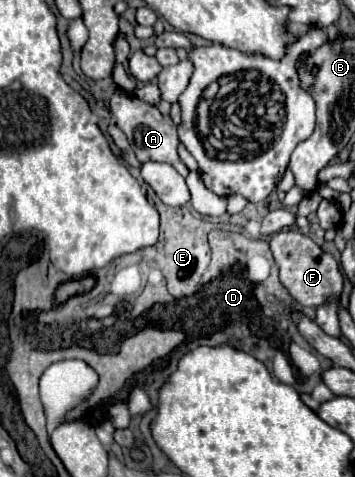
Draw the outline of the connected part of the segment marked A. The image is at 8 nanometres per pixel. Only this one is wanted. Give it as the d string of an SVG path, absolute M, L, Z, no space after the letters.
M114 92L112 100L110 100L110 112L116 116L118 128L126 134L130 148L134 150L136 158L142 164L148 160L166 162L166 164L172 164L180 176L188 176L188 168L182 164L182 160L178 158L178 152L176 152L178 134L176 134L176 124L170 120L170 116L162 116L156 106L142 102L140 98L136 98L132 94L122 96L120 92Z

